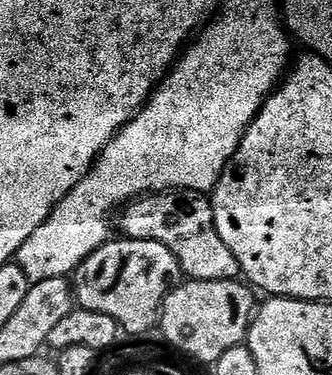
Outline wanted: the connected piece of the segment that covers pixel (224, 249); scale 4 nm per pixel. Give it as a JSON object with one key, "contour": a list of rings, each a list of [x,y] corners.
{"contour":[[[180,190],[154,192],[124,205],[120,216],[119,232],[121,228],[124,239],[163,242],[163,246],[175,254],[177,265],[190,280],[223,282],[241,276],[239,258],[231,254],[227,242],[223,242],[219,230],[215,230],[213,201],[208,195]]]}

